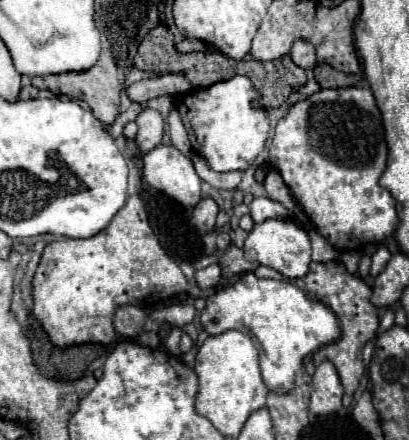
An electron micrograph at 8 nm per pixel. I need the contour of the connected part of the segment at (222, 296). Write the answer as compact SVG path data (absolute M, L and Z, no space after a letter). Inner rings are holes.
M254 272L242 274L236 284L212 294L206 300L200 322L208 334L222 334L234 328L256 336L260 344L262 378L268 390L292 388L302 358L340 336L338 320L328 306L318 300L308 300L308 296L290 282L256 278Z

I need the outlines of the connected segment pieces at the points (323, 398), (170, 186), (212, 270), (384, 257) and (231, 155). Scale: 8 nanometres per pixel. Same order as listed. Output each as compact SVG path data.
M324 360L316 372L312 382L312 398L310 398L310 412L318 416L332 414L342 408L342 384L338 372L330 360Z
M160 144L144 154L144 180L186 208L200 202L202 180L192 160L170 144Z
M210 264L204 270L196 272L196 282L200 288L212 288L220 282L220 266L218 264Z
M378 246L378 250L372 254L370 274L372 274L372 276L378 276L378 274L384 270L384 266L386 266L388 260L390 260L390 250L388 250L386 246Z
M234 76L232 80L214 84L210 88L192 90L192 94L176 100L194 152L204 156L212 170L246 170L264 150L268 136L268 112L252 108L256 96L258 94L246 76Z

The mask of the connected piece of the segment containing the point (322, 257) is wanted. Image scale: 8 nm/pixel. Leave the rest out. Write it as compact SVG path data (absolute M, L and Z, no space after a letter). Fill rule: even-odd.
M315 228L310 229L309 235L312 246L312 261L328 262L328 260L336 260L338 258L339 252L334 250Z

